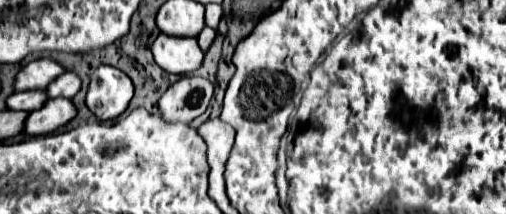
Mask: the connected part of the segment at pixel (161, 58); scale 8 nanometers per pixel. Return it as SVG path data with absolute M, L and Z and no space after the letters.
M159 33L151 45L155 63L167 73L185 75L199 69L203 61L203 51L197 45L197 37L173 37Z

